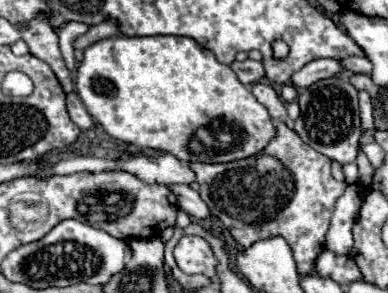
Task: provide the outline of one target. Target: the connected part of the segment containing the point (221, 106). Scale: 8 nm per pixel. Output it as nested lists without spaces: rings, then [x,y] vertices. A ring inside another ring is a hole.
[[[111,36],[111,38],[105,38],[105,40],[99,40],[95,44],[91,44],[89,48],[85,48],[83,52],[83,60],[77,68],[77,80],[75,80],[75,86],[77,86],[77,94],[79,98],[83,100],[87,112],[105,128],[105,132],[125,144],[133,144],[137,146],[139,150],[161,150],[161,152],[169,152],[173,154],[175,158],[179,160],[185,160],[185,162],[233,162],[233,160],[241,160],[241,158],[247,158],[247,156],[253,156],[253,154],[259,154],[271,140],[271,136],[275,136],[275,126],[273,126],[273,120],[267,112],[267,108],[263,104],[257,102],[257,98],[251,94],[251,90],[247,86],[243,86],[235,72],[225,66],[225,64],[219,64],[213,56],[211,50],[199,46],[193,38],[185,38],[185,36]],[[195,132],[201,132],[205,136],[201,136],[201,152],[191,152],[189,150],[189,140]]]

